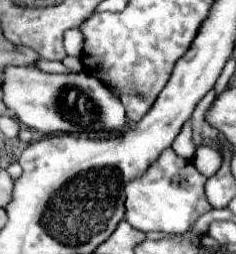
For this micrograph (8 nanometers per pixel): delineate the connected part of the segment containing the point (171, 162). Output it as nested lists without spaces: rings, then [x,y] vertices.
[[[167,148],[141,176],[133,178],[125,186],[125,220],[129,220],[129,224],[141,232],[155,230],[165,234],[185,234],[201,214],[211,210],[203,190],[205,182],[207,178],[201,176],[189,160],[177,156],[173,148]]]

